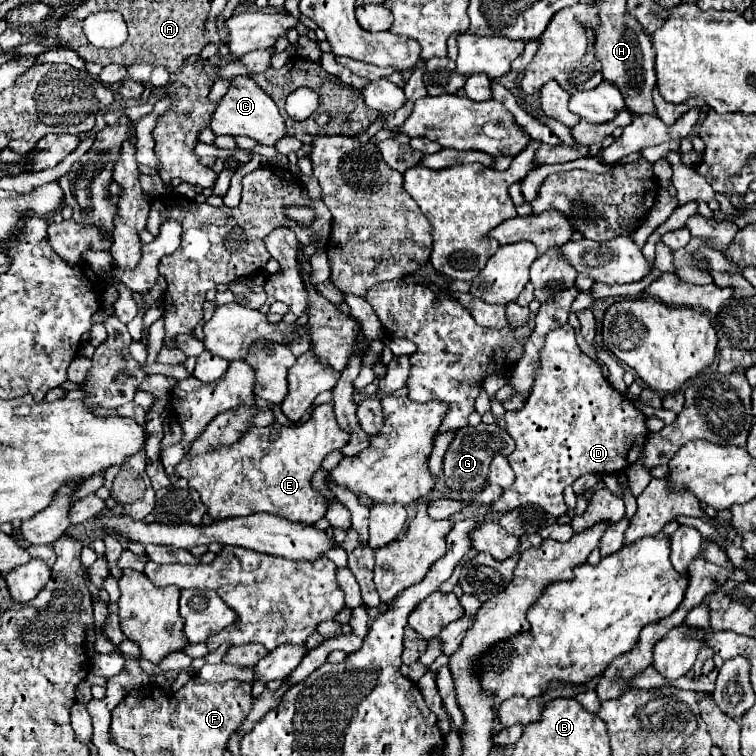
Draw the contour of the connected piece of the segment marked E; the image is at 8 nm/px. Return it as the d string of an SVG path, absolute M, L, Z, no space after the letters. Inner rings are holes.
M320 404L314 408L312 412L312 418L304 424L304 426L298 426L298 428L288 428L288 426L280 426L280 424L272 424L272 426L266 426L266 428L250 428L242 434L242 438L230 446L222 446L222 448L216 448L216 450L210 450L206 454L200 454L200 456L184 456L182 462L176 466L176 476L180 478L186 478L190 482L190 486L200 494L202 502L208 506L208 514L214 518L214 520L222 520L222 518L230 518L230 516L250 516L250 514L256 514L256 512L268 512L268 514L276 514L276 516L282 516L282 518L288 518L292 522L304 522L304 524L314 524L316 520L320 520L324 514L326 514L326 498L316 492L312 488L312 476L318 472L322 460L334 452L334 450L340 450L346 442L348 442L350 434L344 432L338 422L336 422L336 416L334 416L334 410L332 410L332 404Z

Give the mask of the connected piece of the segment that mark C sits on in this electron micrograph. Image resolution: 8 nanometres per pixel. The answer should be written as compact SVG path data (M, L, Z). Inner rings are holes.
M244 76L232 80L230 90L218 102L210 128L216 136L222 136L222 134L224 136L248 136L266 146L276 146L276 142L286 136L286 126L274 100L252 78L244 78Z

